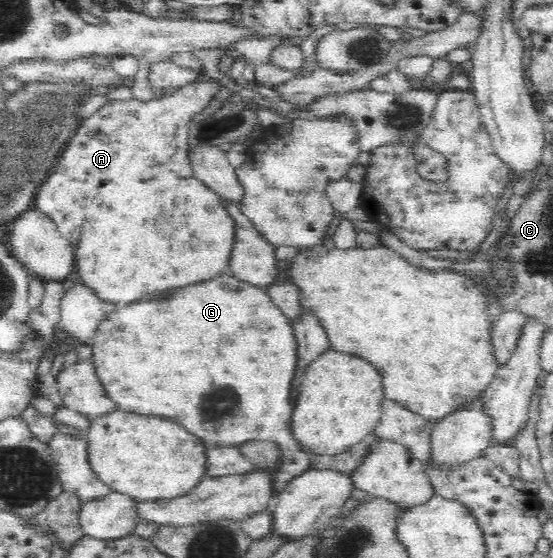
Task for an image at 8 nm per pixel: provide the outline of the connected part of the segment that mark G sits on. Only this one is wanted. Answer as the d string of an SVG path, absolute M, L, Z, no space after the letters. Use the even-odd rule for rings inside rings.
M224 272L219 276L203 281L203 283L195 283L195 285L187 285L183 289L173 289L167 295L161 295L157 299L141 299L137 303L131 303L123 309L115 309L111 314L107 315L103 321L96 327L94 337L91 339L91 347L93 347L92 362L99 376L107 397L115 402L119 409L123 411L133 411L133 413L141 413L141 415L165 415L165 417L175 417L175 413L179 413L177 403L181 399L183 403L183 391L195 393L195 395L203 395L203 411L205 411L205 419L209 421L209 431L213 431L211 421L217 419L217 431L215 437L217 441L221 441L219 446L236 446L246 441L270 441L278 447L278 457L280 464L275 467L274 483L275 493L279 493L287 483L299 475L303 475L309 469L310 460L309 452L302 447L301 443L295 439L293 433L289 431L289 423L291 423L292 413L294 412L293 403L291 403L291 383L295 377L295 365L297 365L297 340L295 332L289 319L282 313L277 304L273 302L270 295L265 289L258 288L255 284L241 281L229 272Z

